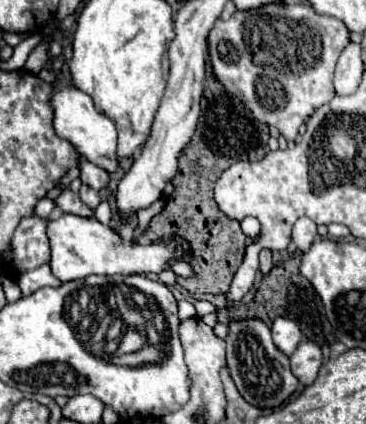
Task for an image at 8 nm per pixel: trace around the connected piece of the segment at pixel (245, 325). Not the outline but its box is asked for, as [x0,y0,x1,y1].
[227,319,301,407]

